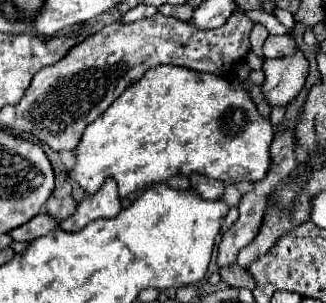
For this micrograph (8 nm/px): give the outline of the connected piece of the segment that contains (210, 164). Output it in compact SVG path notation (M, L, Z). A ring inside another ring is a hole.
M161 65L149 69L129 91L113 101L113 105L93 121L85 131L75 151L75 165L67 175L87 193L97 193L107 177L115 179L119 187L119 199L127 199L133 191L163 183L175 175L201 173L211 179L219 179L225 185L239 181L259 181L269 171L269 145L273 141L273 127L263 119L241 85L241 81L213 77L211 73L193 73L175 65Z

